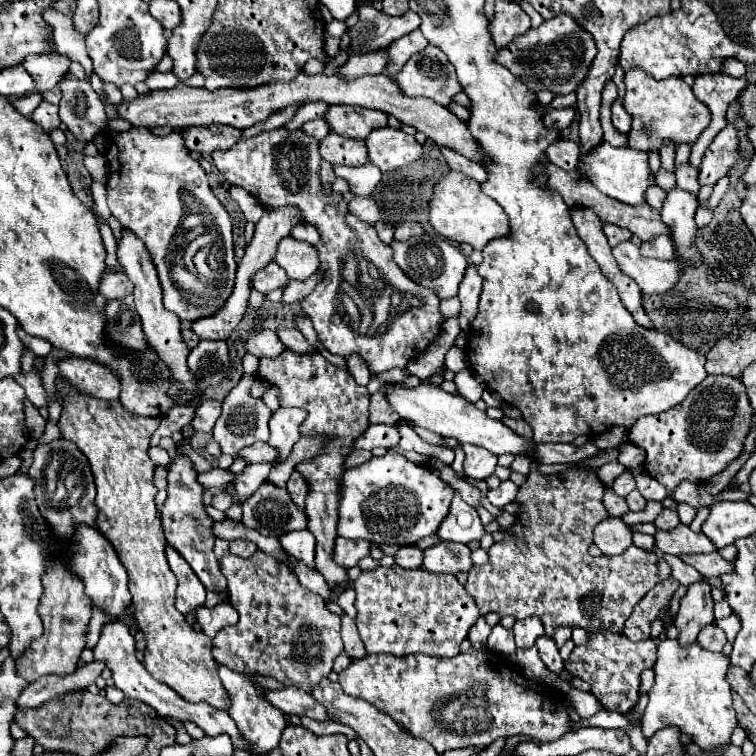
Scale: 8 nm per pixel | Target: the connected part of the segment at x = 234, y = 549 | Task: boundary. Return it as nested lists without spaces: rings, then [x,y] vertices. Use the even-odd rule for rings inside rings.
[[[232,540],[230,542],[230,554],[240,556],[240,558],[250,558],[258,548],[254,546],[254,542],[248,540]]]

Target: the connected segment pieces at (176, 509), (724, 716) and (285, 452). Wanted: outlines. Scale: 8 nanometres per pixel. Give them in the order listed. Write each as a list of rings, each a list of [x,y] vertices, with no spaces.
[[[178,444],[176,446],[176,458],[168,466],[168,500],[160,510],[166,542],[182,554],[182,558],[190,564],[190,568],[194,568],[194,574],[200,578],[204,588],[222,594],[224,602],[226,602],[228,600],[226,578],[222,576],[220,566],[218,566],[218,558],[212,552],[214,540],[216,540],[216,536],[212,532],[214,520],[208,516],[206,506],[202,502],[202,496],[204,496],[204,488],[198,482],[198,472],[194,470],[194,464],[190,462],[182,444]]]
[[[662,640],[658,644],[658,660],[654,664],[656,684],[648,692],[648,706],[642,716],[644,738],[650,740],[656,730],[674,726],[682,734],[688,734],[704,752],[730,744],[730,736],[738,722],[732,708],[730,684],[726,682],[728,666],[730,662],[724,654],[708,652],[698,644],[682,648],[678,640]]]
[[[278,408],[272,414],[268,444],[278,452],[278,458],[274,462],[284,462],[290,456],[292,446],[300,438],[300,424],[304,422],[304,418],[306,412],[298,408],[286,408],[286,410]]]

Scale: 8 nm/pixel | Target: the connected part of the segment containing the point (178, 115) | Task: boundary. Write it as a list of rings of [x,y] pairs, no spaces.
[[[298,74],[294,82],[274,82],[270,86],[260,86],[258,90],[216,90],[210,92],[206,88],[188,88],[188,86],[178,86],[174,90],[162,90],[162,92],[150,92],[146,96],[138,96],[132,102],[122,102],[118,108],[118,114],[132,122],[134,126],[170,126],[170,128],[186,128],[186,126],[210,126],[210,124],[228,124],[234,128],[248,128],[256,122],[264,122],[274,110],[282,110],[294,102],[314,102],[314,100],[324,100],[326,104],[356,104],[356,106],[366,106],[366,108],[376,108],[386,114],[396,116],[402,124],[414,126],[418,132],[424,132],[428,138],[432,138],[438,146],[456,150],[458,154],[464,154],[472,162],[482,164],[484,154],[480,144],[472,138],[468,124],[454,116],[446,106],[436,104],[430,98],[412,98],[402,94],[398,88],[396,80],[386,78],[386,74],[378,76],[366,76],[358,80],[346,82],[344,78],[338,78],[336,74],[326,76],[308,76],[308,74]]]

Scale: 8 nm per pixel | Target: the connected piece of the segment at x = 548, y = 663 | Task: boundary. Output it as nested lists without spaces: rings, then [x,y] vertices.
[[[540,636],[538,642],[536,642],[536,648],[538,648],[538,654],[540,654],[540,660],[544,662],[544,666],[554,672],[554,674],[560,674],[564,670],[564,662],[558,654],[558,648],[556,648],[556,642],[552,638],[546,638],[546,636]]]

